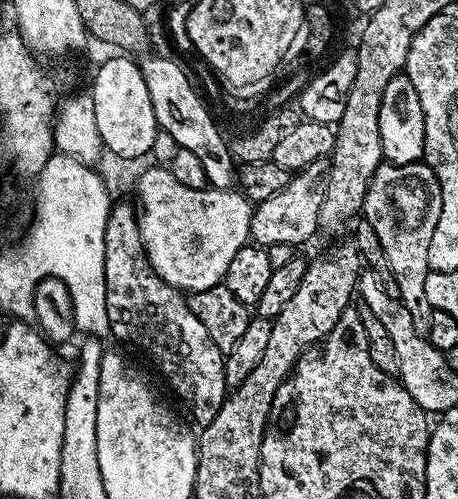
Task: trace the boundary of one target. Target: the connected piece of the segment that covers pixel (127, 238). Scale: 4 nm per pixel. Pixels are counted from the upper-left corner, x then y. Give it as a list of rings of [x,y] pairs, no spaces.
[[[116,202],[111,208],[108,224],[105,225],[105,293],[107,294],[108,325],[110,334],[119,338],[123,343],[132,343],[140,347],[149,358],[155,359],[161,374],[167,378],[167,383],[191,406],[191,415],[199,422],[206,425],[217,417],[223,400],[229,394],[225,381],[223,368],[224,352],[209,341],[209,333],[205,333],[205,325],[193,317],[189,309],[184,292],[168,283],[155,274],[143,250],[143,240],[139,238],[139,225],[137,211],[134,206],[127,203]]]

